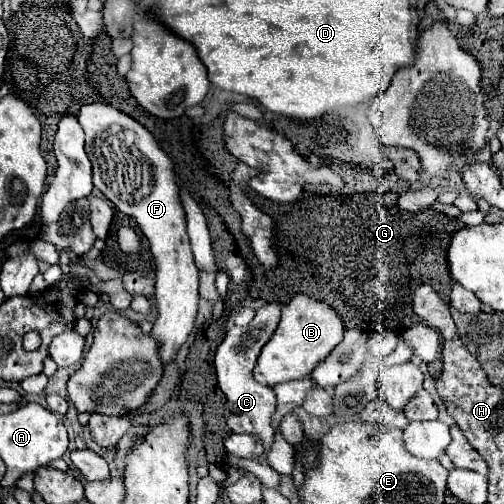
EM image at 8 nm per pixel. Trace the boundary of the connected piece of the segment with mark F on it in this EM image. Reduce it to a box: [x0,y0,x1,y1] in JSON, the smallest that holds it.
[78,105,198,365]

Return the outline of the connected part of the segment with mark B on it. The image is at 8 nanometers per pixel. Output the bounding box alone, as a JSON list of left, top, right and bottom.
[254,295,344,387]

